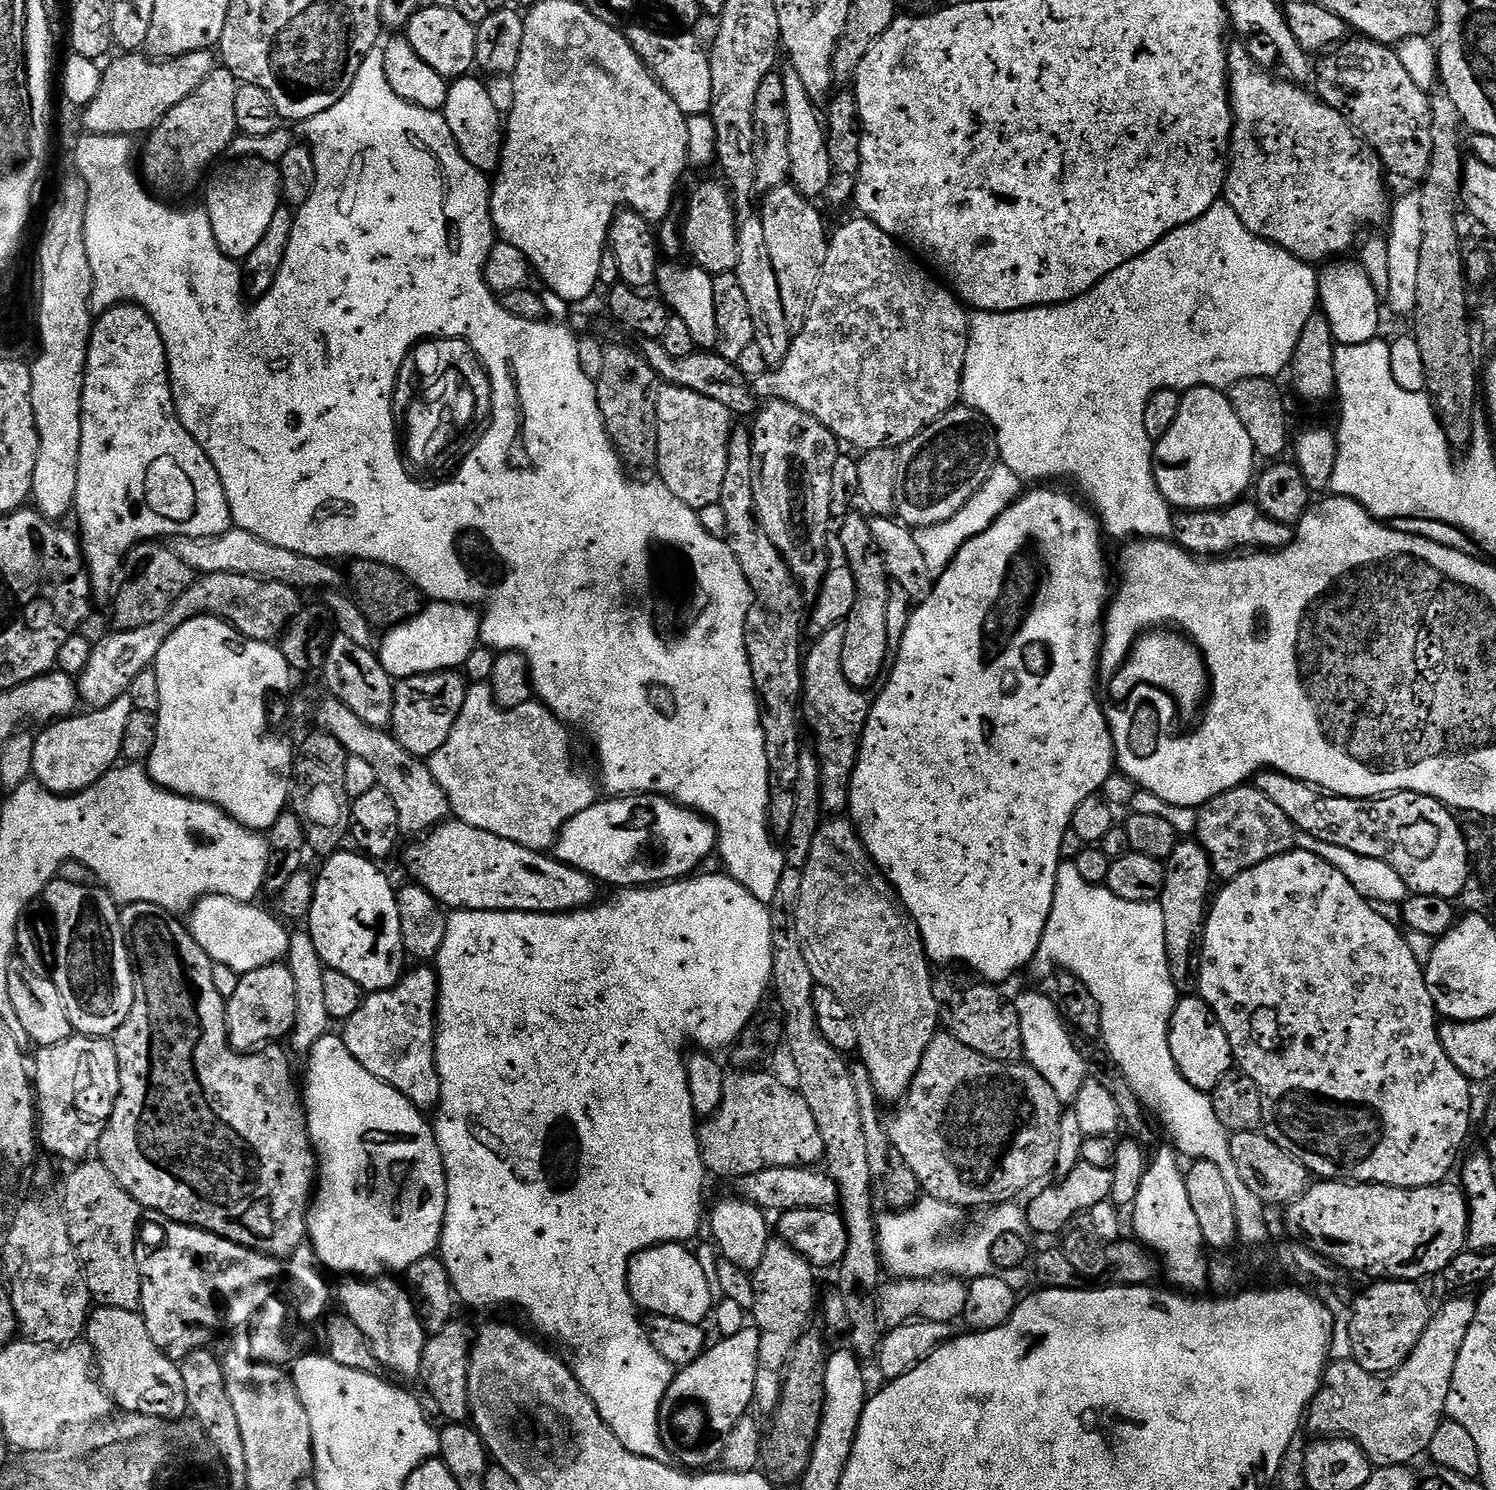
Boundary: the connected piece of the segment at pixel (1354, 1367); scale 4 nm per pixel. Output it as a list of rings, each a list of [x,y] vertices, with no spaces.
[[[1456,1294],[1453,1300],[1448,1300],[1439,1309],[1433,1311],[1430,1322],[1410,1358],[1395,1372],[1377,1374],[1362,1370],[1356,1361],[1345,1358],[1329,1363],[1324,1369],[1324,1377],[1316,1397],[1306,1413],[1306,1428],[1309,1428],[1316,1438],[1328,1438],[1333,1434],[1347,1436],[1358,1446],[1362,1446],[1368,1455],[1368,1461],[1376,1468],[1382,1466],[1411,1465],[1421,1455],[1427,1453],[1430,1441],[1438,1430],[1440,1421],[1445,1419],[1448,1410],[1448,1399],[1454,1378],[1454,1366],[1458,1366],[1458,1354],[1462,1350],[1462,1342],[1466,1342],[1466,1334],[1470,1334],[1470,1325],[1474,1322],[1476,1300],[1468,1294]]]

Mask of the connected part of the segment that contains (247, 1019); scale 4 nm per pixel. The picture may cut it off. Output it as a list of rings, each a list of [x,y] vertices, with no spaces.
[[[281,962],[241,975],[238,990],[226,1002],[228,1041],[238,1052],[255,1052],[287,1037],[295,1026],[297,987],[289,965]]]

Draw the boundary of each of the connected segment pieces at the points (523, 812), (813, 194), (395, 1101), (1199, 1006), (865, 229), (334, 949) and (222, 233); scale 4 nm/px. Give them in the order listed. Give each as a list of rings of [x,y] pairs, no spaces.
[[[476,682],[462,702],[462,714],[446,738],[446,746],[427,761],[428,769],[438,778],[438,786],[446,790],[450,812],[455,819],[478,830],[490,830],[498,838],[510,838],[535,852],[555,849],[560,832],[582,810],[597,803],[598,784],[576,761],[572,753],[569,725],[559,720],[545,704],[529,702],[517,708],[502,708],[494,698],[491,683]]]
[[[788,66],[785,67],[785,70],[783,69],[782,75],[786,90],[786,130],[788,131],[788,149],[790,150],[790,183],[805,198],[816,202],[825,195],[834,175],[830,152],[827,150],[826,124],[822,119],[821,109],[810,98],[810,94],[806,94],[806,86],[802,86],[802,78],[798,78],[796,71]]]
[[[343,1035],[322,1036],[308,1051],[306,1061],[308,1061],[308,1069],[304,1072],[304,1080],[302,1076],[302,1099],[304,1110],[308,1113],[308,1133],[312,1139],[312,1146],[316,1149],[318,1165],[318,1183],[315,1185],[312,1202],[308,1209],[307,1239],[329,1273],[345,1272],[343,1275],[348,1278],[376,1278],[381,1273],[403,1273],[410,1266],[414,1266],[418,1258],[426,1258],[437,1251],[440,1235],[444,1229],[444,1219],[448,1209],[448,1179],[444,1173],[444,1155],[440,1152],[433,1125],[429,1121],[428,1124],[424,1121],[425,1113],[415,1104],[410,1103],[403,1092],[397,1088],[391,1088],[385,1080],[374,1078],[374,1074],[370,1074],[366,1066],[359,1064],[354,1054],[350,1054]]]
[[[1188,994],[1177,999],[1176,1009],[1170,1018],[1168,1037],[1170,1038],[1170,1054],[1174,1054],[1174,1062],[1182,1078],[1186,1078],[1190,1086],[1210,1094],[1218,1086],[1218,1082],[1222,1082],[1225,1074],[1233,1071],[1232,1047],[1226,1030],[1222,1030],[1218,1018],[1199,995]]]
[[[867,218],[855,219],[846,221],[837,232],[831,233],[824,273],[818,282],[818,290],[814,290],[814,302],[810,302],[810,314],[806,314],[806,322],[802,326],[802,330],[793,335],[792,345],[786,358],[781,364],[775,365],[774,370],[760,375],[751,385],[757,399],[785,400],[787,404],[798,406],[798,410],[818,418],[818,422],[822,422],[822,426],[826,426],[835,434],[837,441],[843,442],[845,445],[847,445],[846,443],[853,444],[854,447],[860,448],[861,453],[866,453],[879,448],[899,449],[901,444],[910,442],[919,432],[926,430],[926,426],[930,426],[961,403],[960,387],[966,366],[970,316],[955,291],[948,286],[943,288],[939,284],[941,281],[905,245],[890,234],[886,234]]]
[[[359,851],[333,852],[323,861],[324,869],[316,876],[312,909],[306,918],[306,930],[311,934],[325,969],[333,968],[346,978],[354,978],[365,993],[384,992],[395,988],[406,971],[406,953],[402,942],[402,918],[398,916],[397,889],[392,888],[388,876],[367,855]]]
[[[271,159],[240,160],[224,168],[208,188],[206,211],[218,246],[231,260],[243,261],[263,240],[274,214],[282,207],[280,170]]]

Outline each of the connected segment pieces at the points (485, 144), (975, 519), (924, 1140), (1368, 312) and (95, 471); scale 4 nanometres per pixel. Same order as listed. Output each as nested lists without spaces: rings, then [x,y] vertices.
[[[469,74],[449,83],[448,97],[442,111],[450,126],[450,134],[454,134],[454,142],[466,162],[470,162],[470,166],[474,166],[479,172],[492,174],[500,167],[506,128],[502,123],[502,113],[490,98],[487,83],[483,79],[475,80],[474,77],[475,75]]]
[[[997,463],[990,478],[986,478],[986,482],[982,482],[980,489],[970,498],[970,502],[966,502],[966,506],[962,506],[962,510],[958,510],[958,514],[954,514],[954,518],[929,528],[915,529],[918,550],[922,550],[922,559],[926,561],[926,566],[932,577],[935,578],[943,574],[952,564],[958,550],[962,550],[962,546],[966,546],[966,542],[970,542],[970,538],[990,530],[990,526],[994,526],[997,518],[1015,500],[1020,499],[1021,495],[1022,481],[1020,476],[1014,474],[1014,470],[1010,470],[1005,464]]]
[[[947,1030],[941,1031],[930,1042],[930,1046],[926,1046],[926,1054],[922,1054],[922,1066],[918,1066],[918,1074],[914,1074],[914,1082],[908,1091],[906,1103],[900,1107],[895,1109],[897,1112],[893,1114],[892,1121],[890,1119],[887,1121],[888,1140],[895,1155],[898,1154],[904,1159],[901,1160],[903,1167],[909,1168],[918,1178],[921,1189],[927,1195],[938,1199],[939,1202],[959,1205],[964,1210],[980,1208],[983,1204],[995,1206],[1004,1201],[1015,1201],[1019,1197],[1019,1192],[1026,1191],[1031,1184],[1037,1183],[1036,1185],[1039,1185],[1044,1182],[1039,1182],[1039,1180],[1053,1175],[1058,1158],[1059,1122],[1062,1105],[1053,1086],[1050,1086],[1050,1083],[1046,1082],[1046,1078],[1027,1062],[1007,1064],[1006,1062],[998,1062],[994,1058],[986,1058],[982,1054],[978,1054],[978,1050],[970,1050],[970,1046],[962,1046],[962,1042],[958,1042],[958,1038],[954,1038]]]
[[[1336,258],[1325,263],[1318,272],[1318,304],[1330,322],[1337,345],[1361,344],[1377,339],[1380,328],[1382,298],[1370,283],[1366,270],[1355,259]]]
[[[117,304],[110,311],[99,313],[98,319],[92,325],[92,336],[88,340],[88,361],[84,371],[84,389],[82,390],[82,442],[78,454],[78,490],[76,491],[74,516],[80,519],[78,539],[82,545],[84,562],[88,566],[88,577],[92,579],[92,590],[97,601],[104,599],[107,601],[113,595],[114,585],[122,572],[124,557],[136,544],[143,544],[155,538],[178,536],[210,538],[226,534],[234,527],[226,490],[222,486],[222,478],[218,478],[218,470],[214,470],[214,462],[210,462],[202,446],[198,446],[198,442],[188,433],[186,426],[182,426],[176,413],[172,397],[172,383],[168,377],[168,355],[164,349],[162,334],[147,310],[136,304]]]

